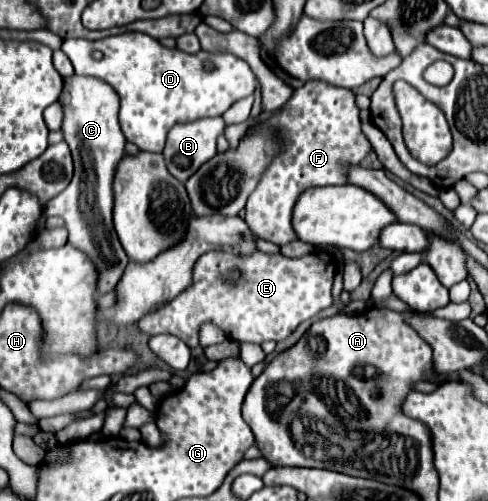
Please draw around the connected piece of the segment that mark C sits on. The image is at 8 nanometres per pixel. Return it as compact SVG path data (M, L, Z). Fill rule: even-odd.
M73 74L73 76L63 78L63 90L59 96L59 104L63 106L63 114L65 114L61 132L73 154L75 176L73 176L73 182L69 184L69 188L65 188L59 196L55 196L53 200L49 200L45 204L45 216L61 216L65 220L65 226L69 230L69 242L75 248L83 250L95 262L95 266L99 270L99 294L107 294L117 286L117 282L129 262L129 258L123 252L123 246L113 230L113 218L111 218L113 174L115 174L117 162L125 154L125 136L123 136L123 132L119 128L119 120L117 120L119 96L115 94L115 90L111 86L107 86L107 82L99 82L97 78L83 78L79 74Z

